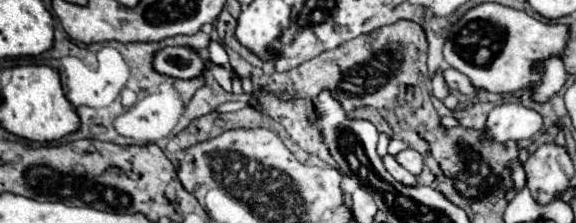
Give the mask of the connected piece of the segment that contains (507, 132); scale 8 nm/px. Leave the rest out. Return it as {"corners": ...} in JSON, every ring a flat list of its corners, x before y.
{"corners":[[504,102,496,106,488,114,486,122,486,134,494,142,508,142,508,140,526,140,538,134,542,128,542,116,522,106,520,102]]}

